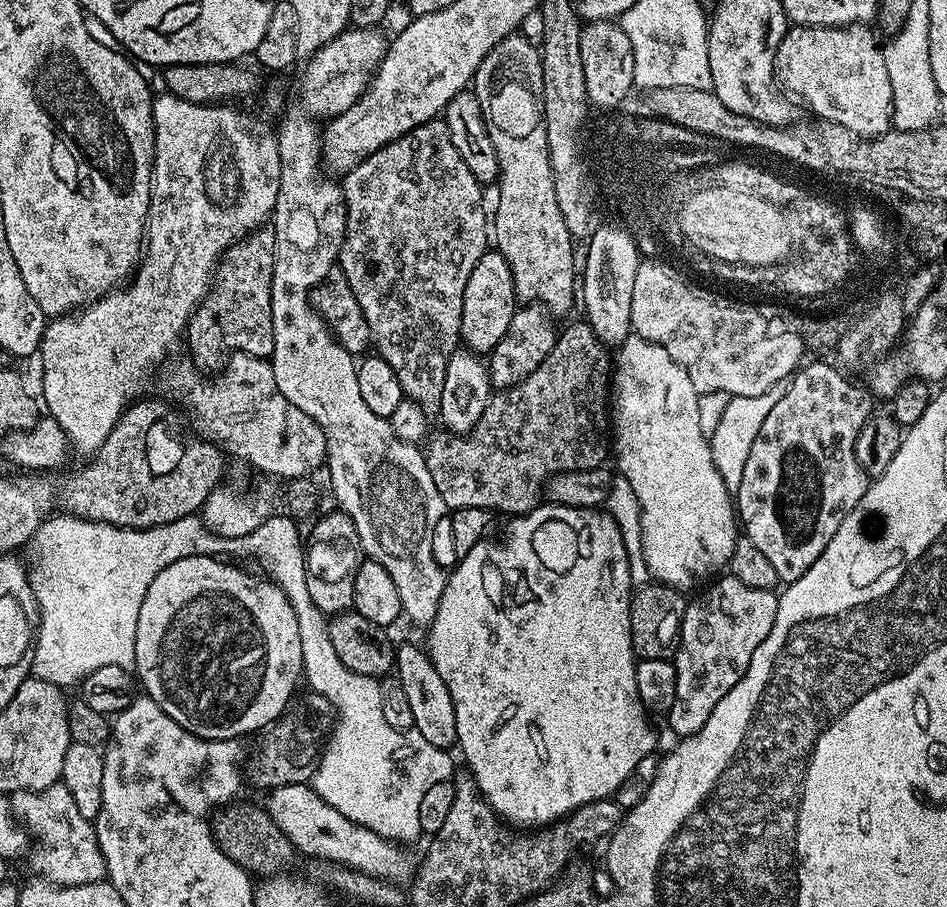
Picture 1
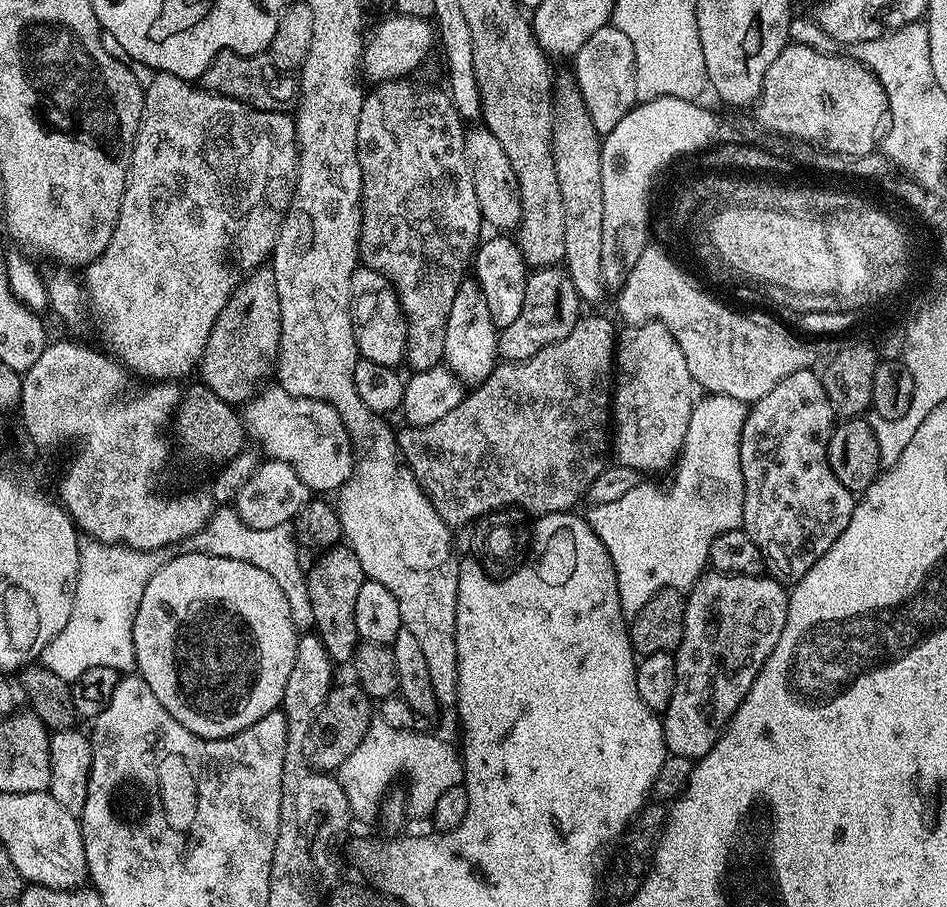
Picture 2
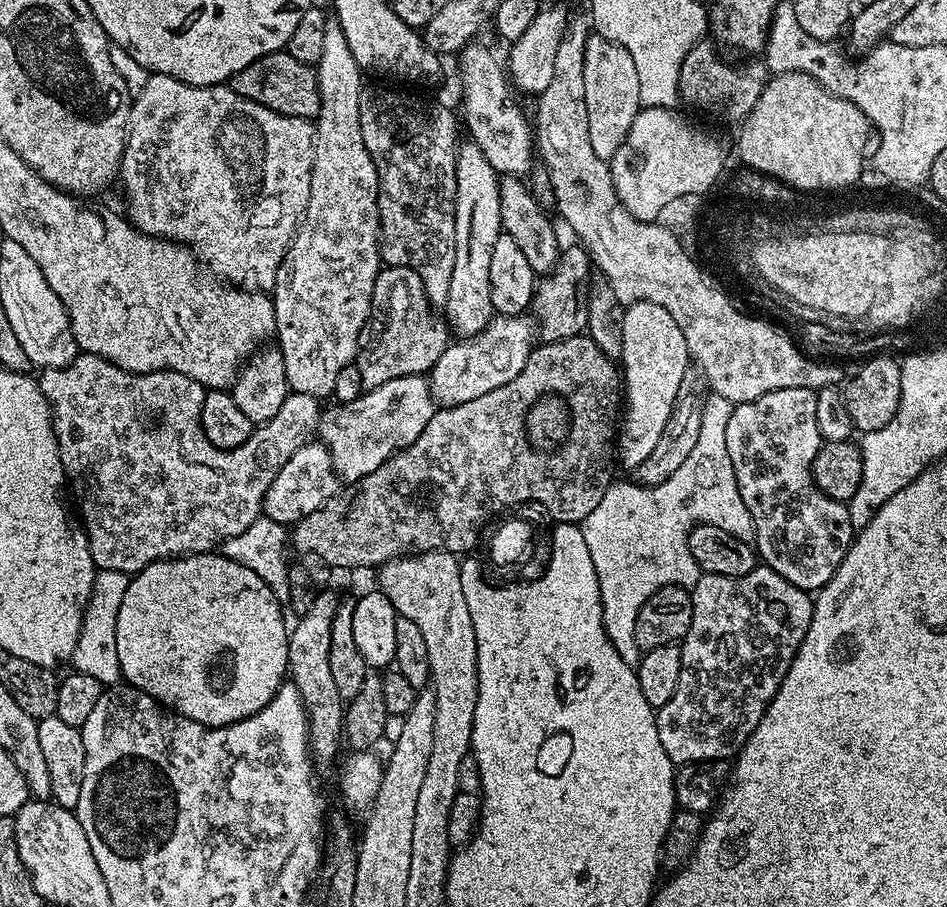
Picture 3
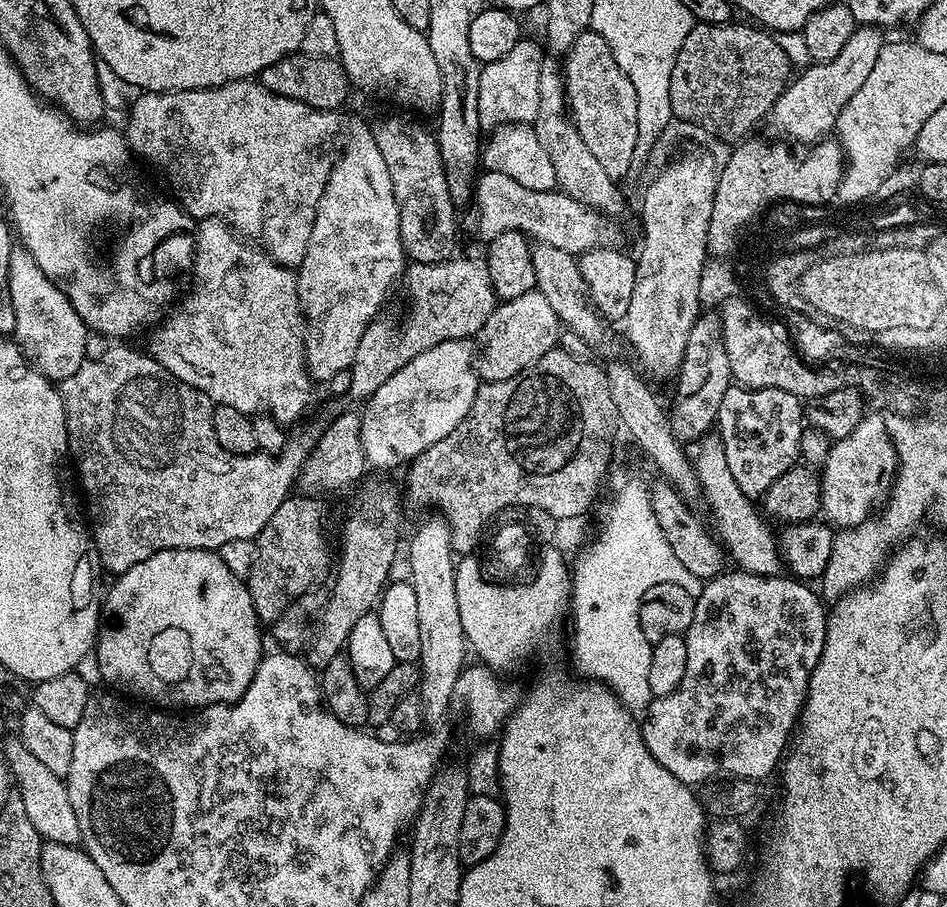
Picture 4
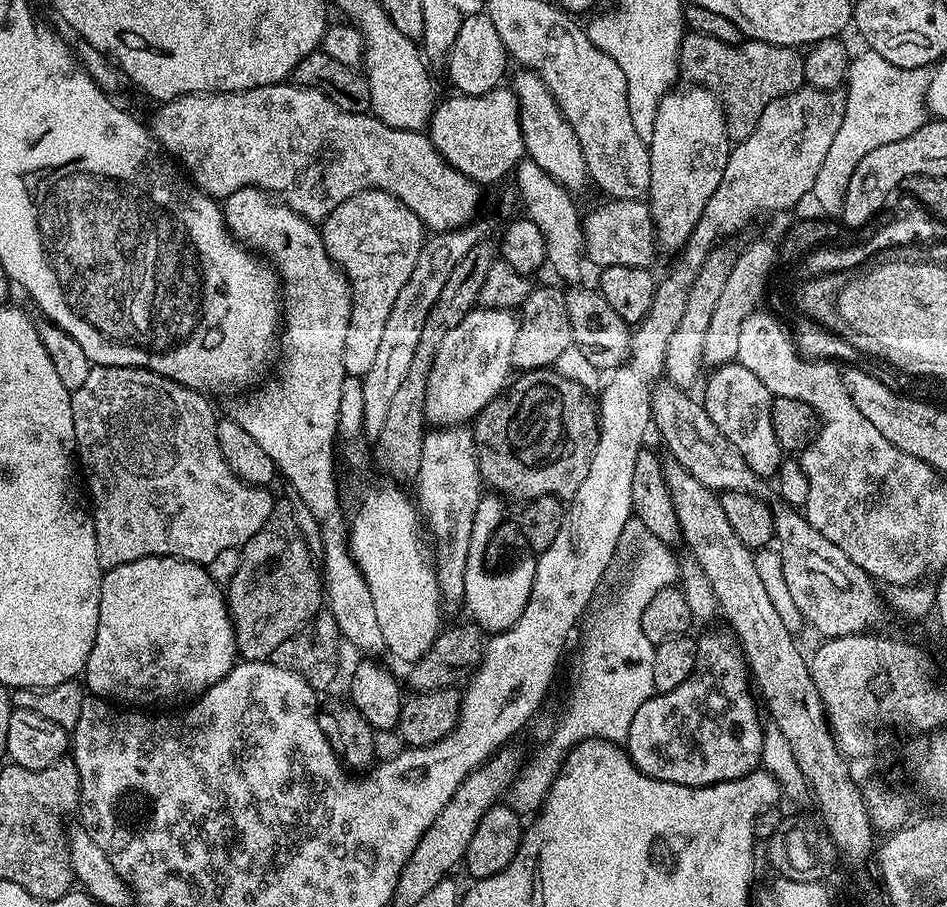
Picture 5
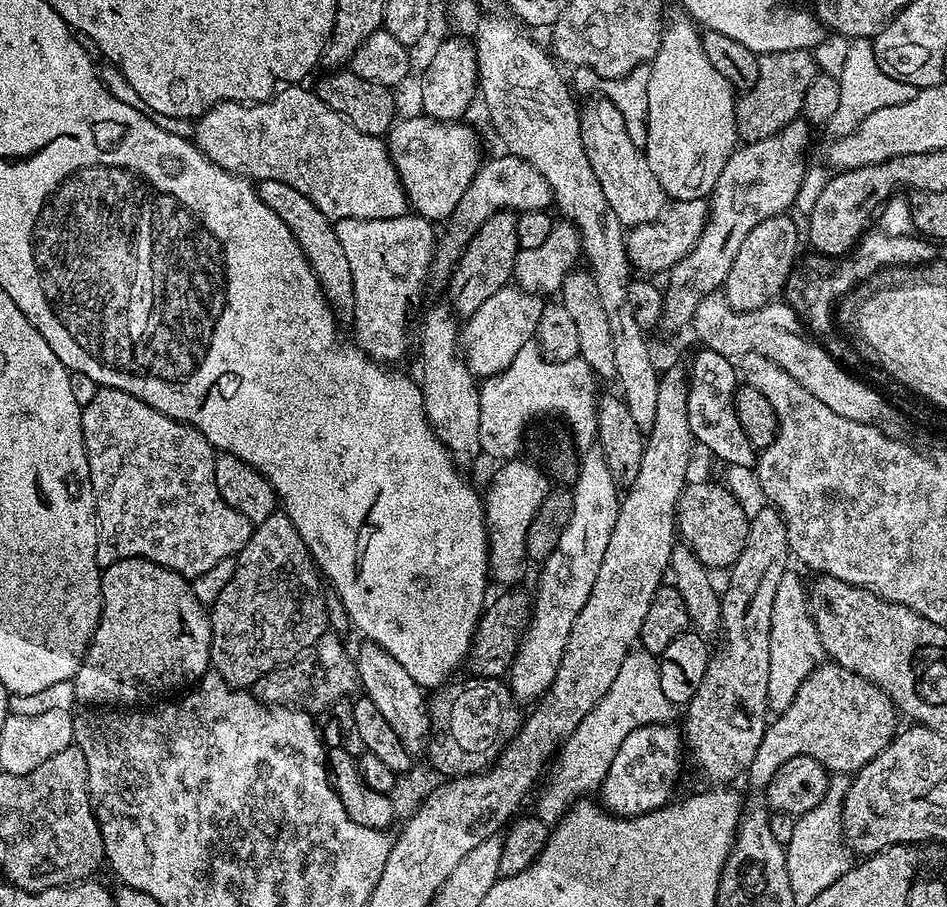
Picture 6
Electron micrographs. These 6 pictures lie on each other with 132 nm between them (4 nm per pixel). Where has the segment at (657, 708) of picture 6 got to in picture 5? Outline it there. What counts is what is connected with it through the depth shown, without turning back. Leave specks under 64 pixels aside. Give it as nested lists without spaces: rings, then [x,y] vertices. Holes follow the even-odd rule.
[[[633,516],[623,527],[621,547],[630,553],[628,585],[613,604],[600,612],[592,624],[592,633],[580,652],[580,665],[576,668],[576,681],[568,696],[568,705],[560,716],[560,725],[552,741],[530,763],[525,763],[519,776],[508,788],[506,803],[509,808],[528,818],[544,807],[544,800],[565,756],[584,740],[627,741],[630,722],[638,714],[638,706],[655,695],[654,654],[656,645],[642,631],[642,611],[658,591],[675,583],[679,577],[679,561],[674,558],[669,545],[654,538],[646,526]]]

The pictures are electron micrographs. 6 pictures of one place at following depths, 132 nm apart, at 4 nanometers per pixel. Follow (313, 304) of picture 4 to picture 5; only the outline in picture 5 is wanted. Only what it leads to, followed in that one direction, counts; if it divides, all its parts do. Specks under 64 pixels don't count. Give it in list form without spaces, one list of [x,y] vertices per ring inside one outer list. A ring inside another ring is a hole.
[[[368,188],[365,192],[354,194],[342,202],[322,221],[324,245],[330,258],[344,272],[348,284],[352,287],[352,313],[350,314],[350,330],[346,330],[346,354],[344,365],[349,376],[363,377],[374,366],[374,358],[378,354],[378,345],[382,343],[382,333],[386,327],[386,318],[390,318],[390,310],[394,307],[394,298],[406,286],[406,278],[414,271],[414,262],[418,262],[418,254],[426,239],[426,229],[419,218],[389,192],[380,188]]]

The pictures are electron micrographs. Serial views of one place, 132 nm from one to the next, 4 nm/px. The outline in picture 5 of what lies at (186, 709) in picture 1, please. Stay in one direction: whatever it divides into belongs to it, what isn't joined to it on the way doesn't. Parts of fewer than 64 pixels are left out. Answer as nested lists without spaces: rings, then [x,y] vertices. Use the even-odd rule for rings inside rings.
[[[143,556],[134,562],[126,562],[122,566],[107,569],[100,578],[100,605],[98,606],[98,630],[94,638],[94,646],[88,655],[88,661],[82,673],[83,683],[93,697],[120,706],[148,706],[144,704],[176,704],[183,696],[195,698],[200,693],[214,686],[230,669],[238,663],[236,651],[236,628],[232,624],[232,615],[228,613],[226,592],[221,585],[210,578],[207,567],[189,560],[179,560],[173,556]]]

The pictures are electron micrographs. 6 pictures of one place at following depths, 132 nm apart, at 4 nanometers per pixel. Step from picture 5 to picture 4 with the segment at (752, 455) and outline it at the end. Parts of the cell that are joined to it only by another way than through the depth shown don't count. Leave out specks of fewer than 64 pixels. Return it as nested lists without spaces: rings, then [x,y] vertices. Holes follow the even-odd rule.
[[[733,386],[726,390],[725,396],[722,397],[722,406],[718,406],[715,427],[718,429],[720,444],[726,454],[726,463],[730,466],[730,474],[734,474],[734,482],[738,482],[742,494],[746,494],[749,498],[760,498],[763,497],[765,490],[770,487],[773,482],[778,478],[782,478],[782,474],[786,474],[786,470],[797,467],[798,461],[800,460],[800,439],[806,431],[806,408],[802,403],[801,397],[790,394],[786,390],[778,390],[777,388],[757,388],[755,390],[749,390],[739,386]]]

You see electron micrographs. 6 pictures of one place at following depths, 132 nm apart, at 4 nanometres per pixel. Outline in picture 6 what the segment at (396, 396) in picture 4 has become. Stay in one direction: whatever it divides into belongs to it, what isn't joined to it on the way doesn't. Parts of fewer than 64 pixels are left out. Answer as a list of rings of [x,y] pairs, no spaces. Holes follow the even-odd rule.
[[[515,286],[498,290],[498,294],[486,298],[486,302],[482,302],[482,306],[463,321],[458,336],[458,347],[473,376],[487,378],[506,370],[514,360],[514,354],[535,337],[544,305],[541,297]]]

